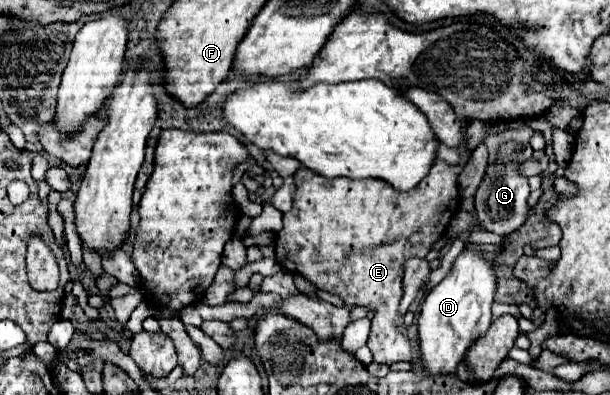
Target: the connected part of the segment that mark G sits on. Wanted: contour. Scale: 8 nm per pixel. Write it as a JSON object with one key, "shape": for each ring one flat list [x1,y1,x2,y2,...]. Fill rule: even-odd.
{"shape":[[504,142,504,144,498,146,496,160,488,164,484,180,482,180,482,184,480,184,480,188,476,190,476,196,474,196,476,216,478,216,480,226,486,232,508,236,524,224,524,220,530,212,530,208,528,208,530,188,528,188,528,178,518,170,518,162,528,160,530,156,532,156,532,146,530,144]]}

